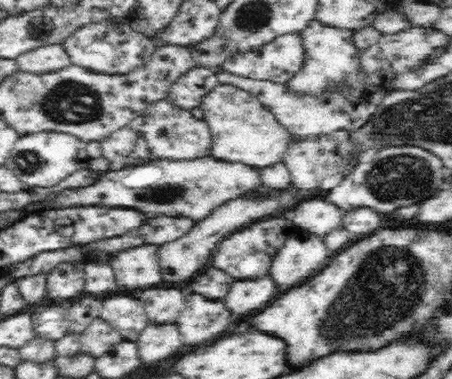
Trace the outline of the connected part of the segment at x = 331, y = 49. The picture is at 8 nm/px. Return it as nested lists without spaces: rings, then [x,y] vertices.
[[[316,19],[300,32],[303,37],[306,49],[306,62],[302,70],[294,74],[294,78],[289,81],[297,91],[306,93],[321,93],[326,87],[334,85],[334,82],[344,82],[348,79],[350,84],[350,93],[358,96],[365,94],[364,79],[360,58],[361,51],[358,45],[354,45],[355,30],[346,29],[346,27],[328,26]]]

